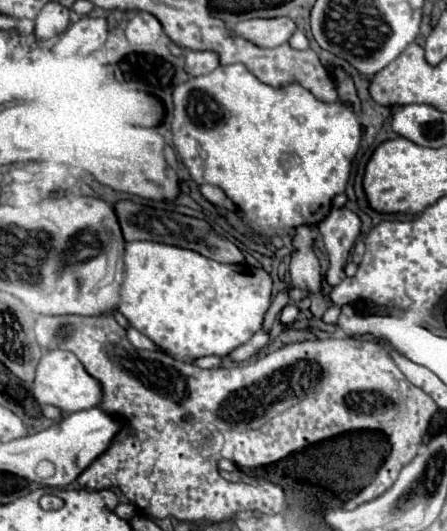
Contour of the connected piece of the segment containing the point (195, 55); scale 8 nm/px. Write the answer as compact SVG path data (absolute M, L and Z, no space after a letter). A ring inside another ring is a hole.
M189 51L185 55L185 71L193 77L211 73L219 65L219 57L213 51Z

